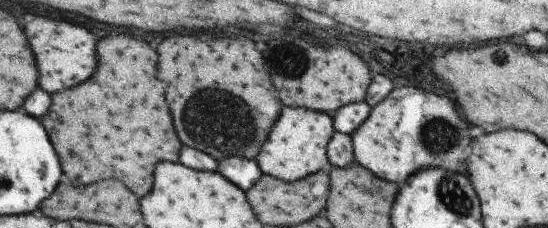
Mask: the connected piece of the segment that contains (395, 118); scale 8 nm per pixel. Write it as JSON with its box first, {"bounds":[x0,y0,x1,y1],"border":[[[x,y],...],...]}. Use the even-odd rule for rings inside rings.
{"bounds":[349,86,471,185],"border":[[[401,86],[393,88],[381,102],[371,106],[367,118],[349,138],[357,163],[377,178],[399,185],[417,170],[431,166],[465,172],[463,164],[471,142],[467,128],[469,124],[451,100],[413,86]]]}

